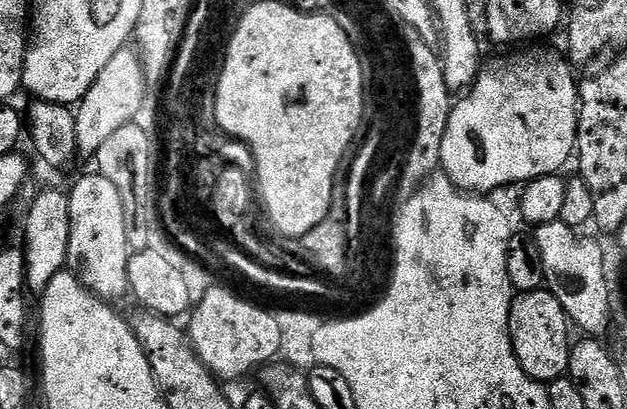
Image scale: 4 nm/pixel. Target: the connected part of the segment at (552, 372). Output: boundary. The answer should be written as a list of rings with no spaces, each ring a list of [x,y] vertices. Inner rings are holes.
[[[544,288],[516,293],[511,299],[511,311],[509,312],[509,332],[513,352],[525,368],[525,372],[535,382],[548,384],[559,378],[568,377],[570,368],[570,354],[573,347],[571,338],[572,323],[569,321],[565,308],[557,296]]]

